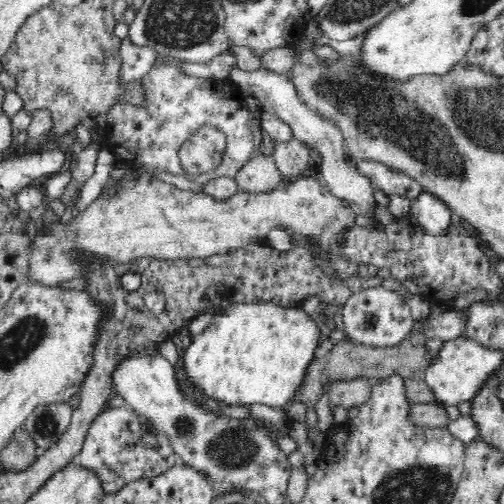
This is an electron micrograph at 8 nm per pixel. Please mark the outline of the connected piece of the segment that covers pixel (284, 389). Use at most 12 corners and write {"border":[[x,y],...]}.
{"border":[[231,304],[181,345],[214,400],[287,408],[322,330],[300,305]]}

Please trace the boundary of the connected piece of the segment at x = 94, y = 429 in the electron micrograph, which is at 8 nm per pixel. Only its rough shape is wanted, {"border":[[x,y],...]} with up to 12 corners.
{"border":[[126,403],[92,422],[76,463],[108,493],[180,462]]}

